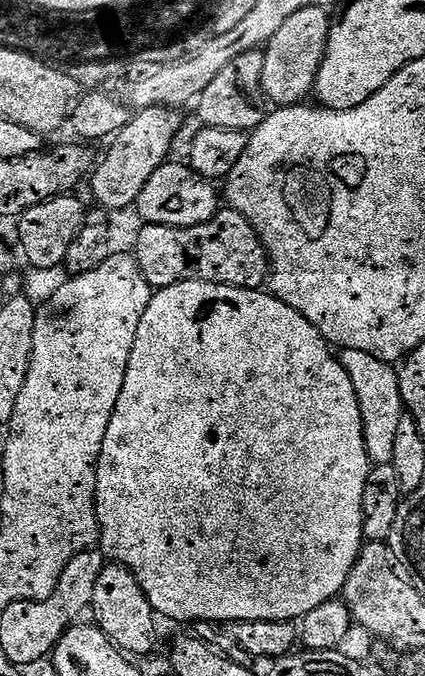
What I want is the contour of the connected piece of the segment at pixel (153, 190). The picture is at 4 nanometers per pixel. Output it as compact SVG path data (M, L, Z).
M170 160L161 164L148 177L134 206L143 223L177 228L196 226L213 218L220 208L220 196L214 188L215 185L211 181L198 175L189 165L182 162L176 164L174 160Z

